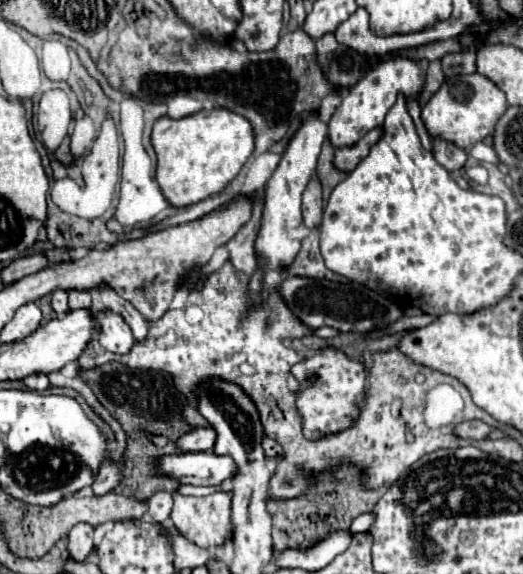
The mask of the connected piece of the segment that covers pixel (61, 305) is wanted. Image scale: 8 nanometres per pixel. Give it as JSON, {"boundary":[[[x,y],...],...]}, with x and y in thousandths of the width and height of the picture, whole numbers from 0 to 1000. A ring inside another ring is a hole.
{"boundary":[[[122,503],[103,507],[103,514],[99,514],[99,538],[107,542],[111,552],[122,552],[130,545],[130,510]]]}

